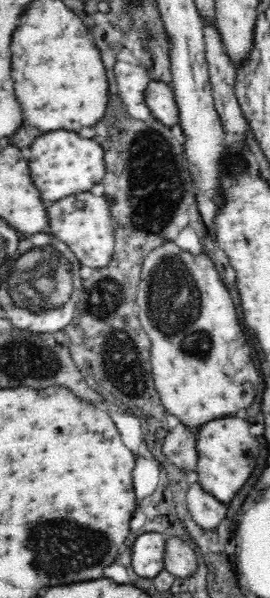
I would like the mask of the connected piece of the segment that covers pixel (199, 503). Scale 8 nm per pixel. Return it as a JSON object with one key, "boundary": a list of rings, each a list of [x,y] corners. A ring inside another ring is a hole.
{"boundary":[[[198,482],[189,485],[186,501],[191,518],[203,530],[215,530],[227,514],[228,506],[205,492]]]}

